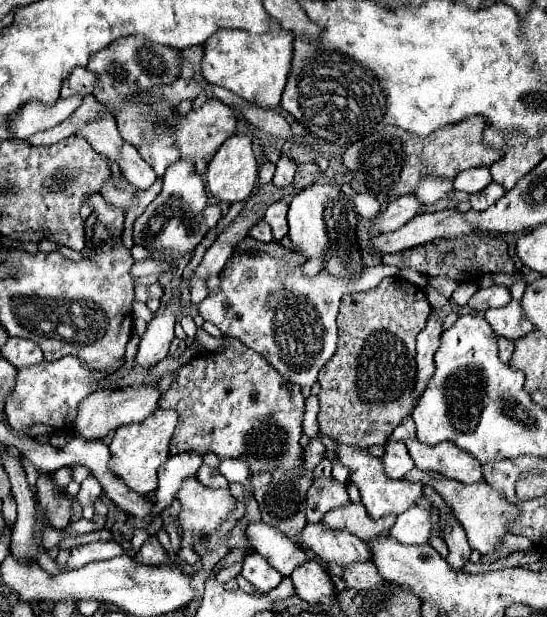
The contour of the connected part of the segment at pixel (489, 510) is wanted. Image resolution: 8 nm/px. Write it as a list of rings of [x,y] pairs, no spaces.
[[[412,468],[404,478],[410,482],[422,482],[424,486],[434,488],[444,498],[444,502],[452,508],[458,522],[464,524],[464,530],[466,530],[472,550],[478,550],[480,554],[496,552],[496,546],[502,542],[504,534],[508,534],[508,518],[516,516],[516,512],[518,512],[518,508],[510,506],[498,490],[492,490],[492,486],[488,486],[488,482],[462,484],[458,480],[450,480],[436,472],[422,472],[418,468]]]

